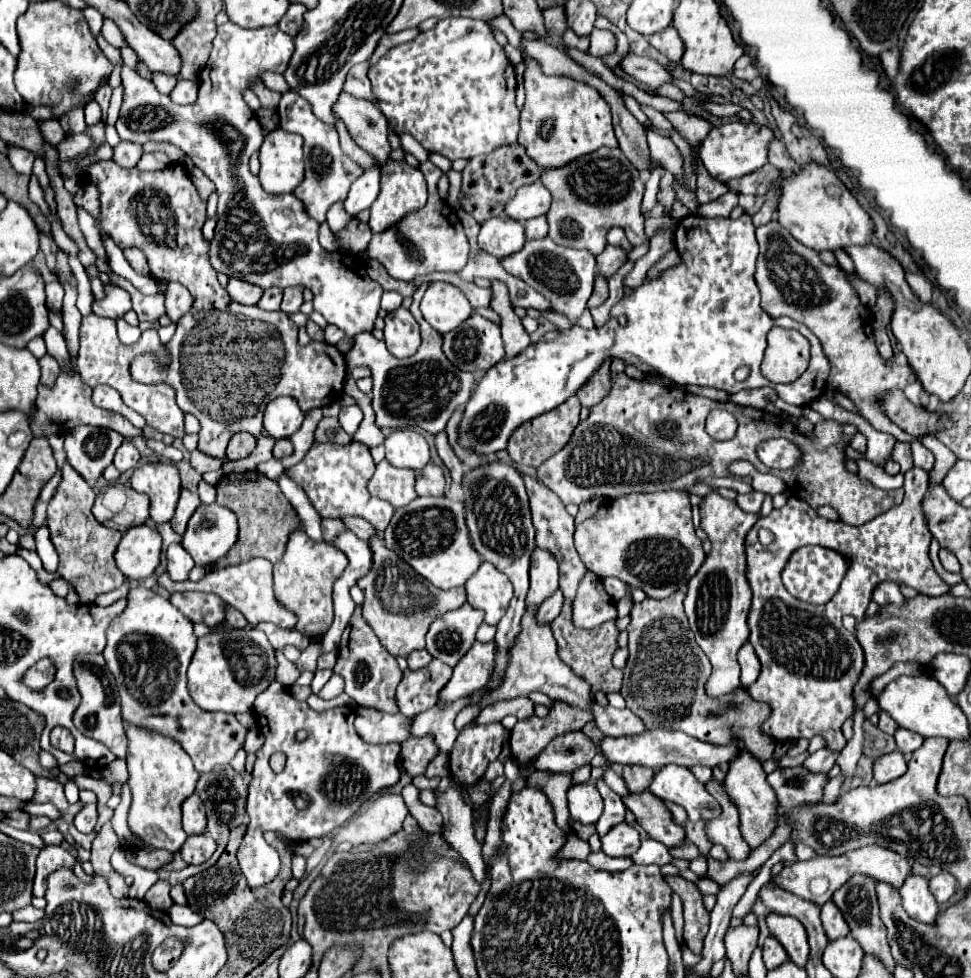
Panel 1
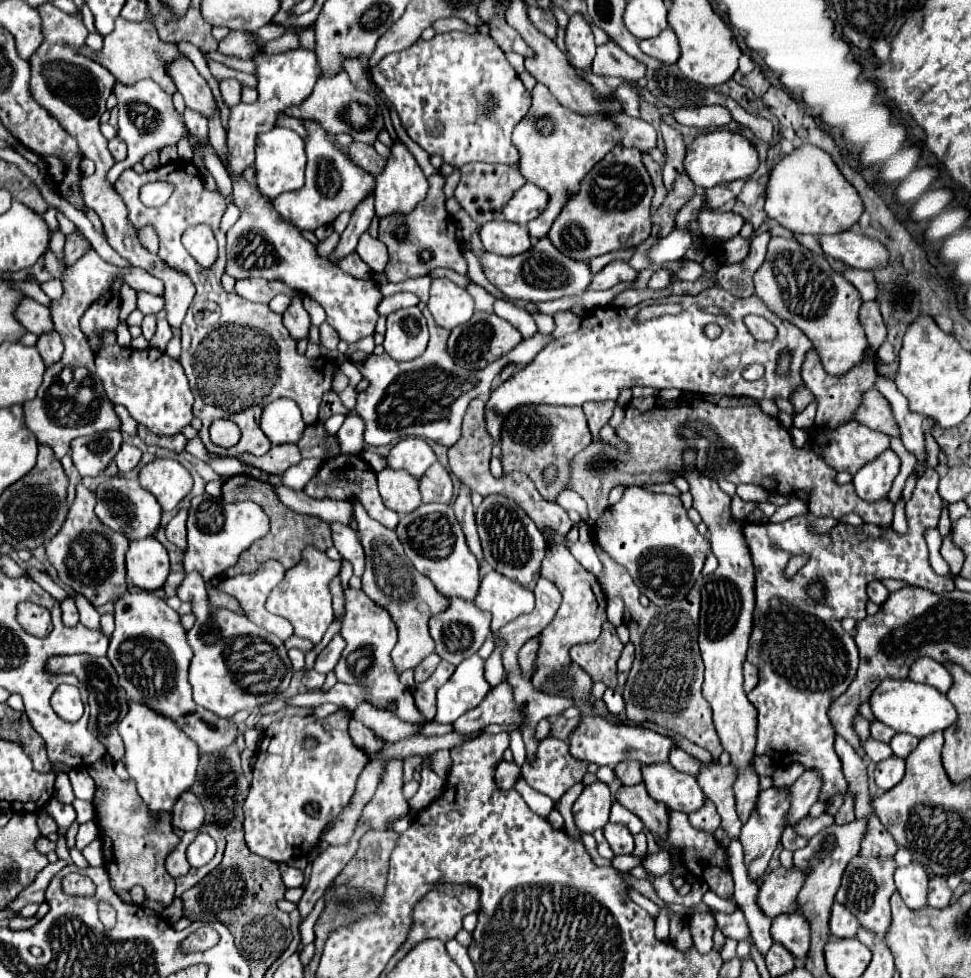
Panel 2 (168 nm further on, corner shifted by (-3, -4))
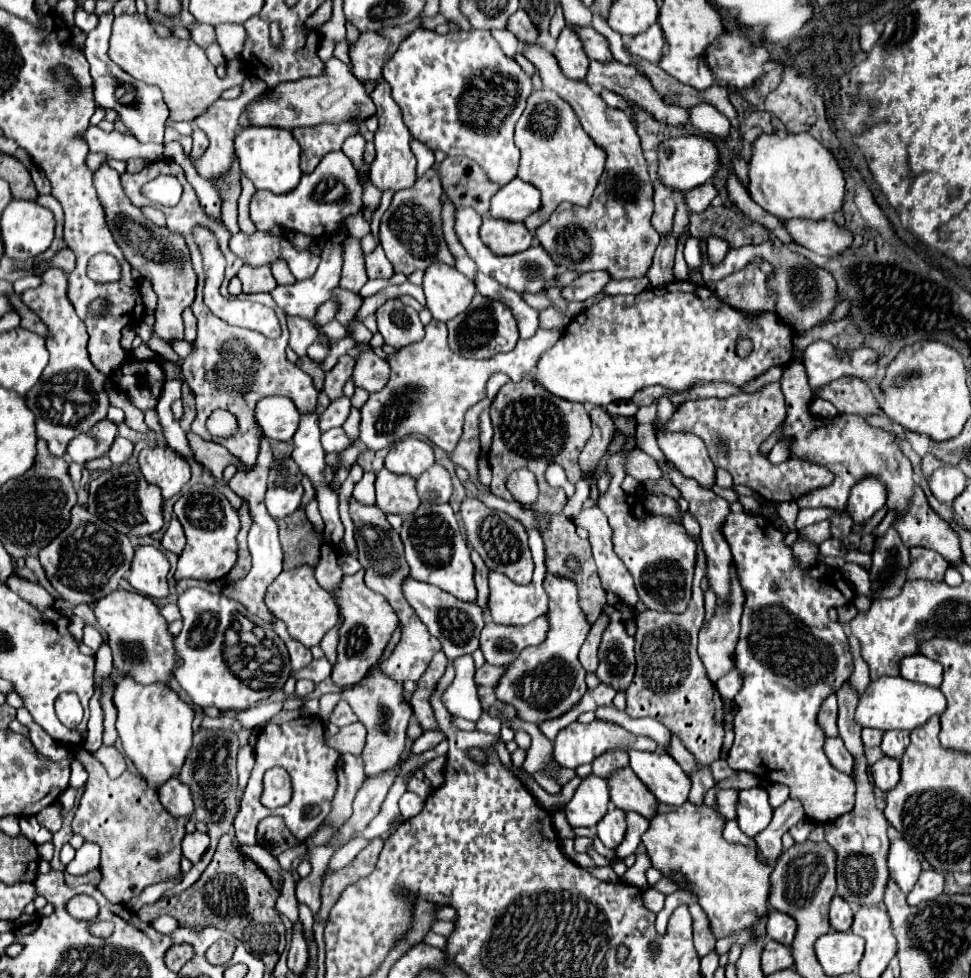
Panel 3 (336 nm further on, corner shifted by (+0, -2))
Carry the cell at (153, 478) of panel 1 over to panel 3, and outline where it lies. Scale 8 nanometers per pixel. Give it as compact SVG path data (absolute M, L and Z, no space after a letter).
M148 446L138 454L144 478L160 486L164 500L172 498L190 480L190 464L168 446Z

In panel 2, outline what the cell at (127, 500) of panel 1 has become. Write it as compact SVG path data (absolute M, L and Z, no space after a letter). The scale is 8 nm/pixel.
M123 476L109 478L95 490L95 496L97 496L95 514L111 530L121 532L129 540L147 538L157 532L159 520L161 520L161 510L155 502L155 496L151 492L143 490L135 478L123 478Z

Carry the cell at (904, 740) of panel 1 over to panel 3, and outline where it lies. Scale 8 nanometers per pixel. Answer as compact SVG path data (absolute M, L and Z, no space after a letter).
M892 730L892 732L884 732L884 738L882 738L882 752L888 756L888 758L896 758L900 760L902 758L902 752L906 750L910 738L908 738L908 732L900 732L900 730Z

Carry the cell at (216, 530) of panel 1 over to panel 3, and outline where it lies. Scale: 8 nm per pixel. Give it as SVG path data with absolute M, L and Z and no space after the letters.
M194 484L182 492L174 504L174 516L180 520L186 534L186 548L178 558L174 578L196 578L214 582L224 578L236 564L236 534L240 530L238 512L230 506L224 494L216 494L216 488L206 484Z

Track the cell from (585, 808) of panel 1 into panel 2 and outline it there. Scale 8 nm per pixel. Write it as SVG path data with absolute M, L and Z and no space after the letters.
M603 782L585 786L573 804L573 818L581 832L595 832L609 820L611 792Z

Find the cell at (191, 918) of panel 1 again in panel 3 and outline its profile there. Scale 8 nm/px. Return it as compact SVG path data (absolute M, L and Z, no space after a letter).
M160 916L158 920L152 922L152 928L156 928L160 934L170 934L178 928L176 920L172 920L172 916Z

